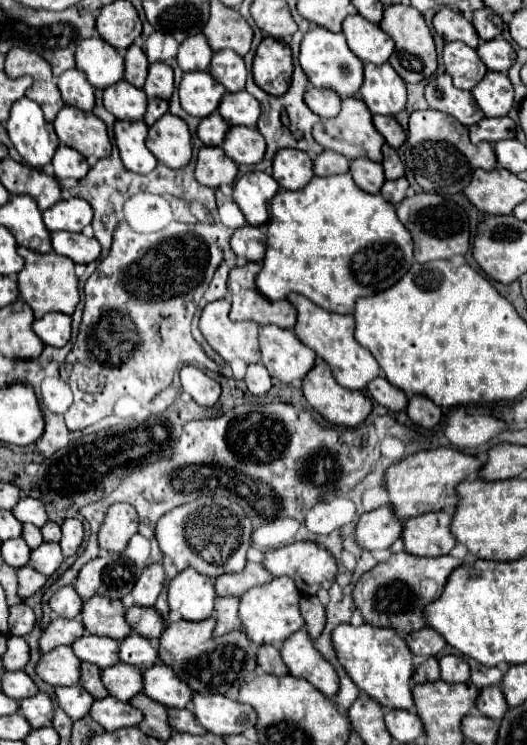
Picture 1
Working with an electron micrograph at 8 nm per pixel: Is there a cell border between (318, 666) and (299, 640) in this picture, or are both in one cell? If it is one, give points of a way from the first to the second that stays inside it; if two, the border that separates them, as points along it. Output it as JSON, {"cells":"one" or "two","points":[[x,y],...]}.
{"cells":"one","points":[[307,646]]}

